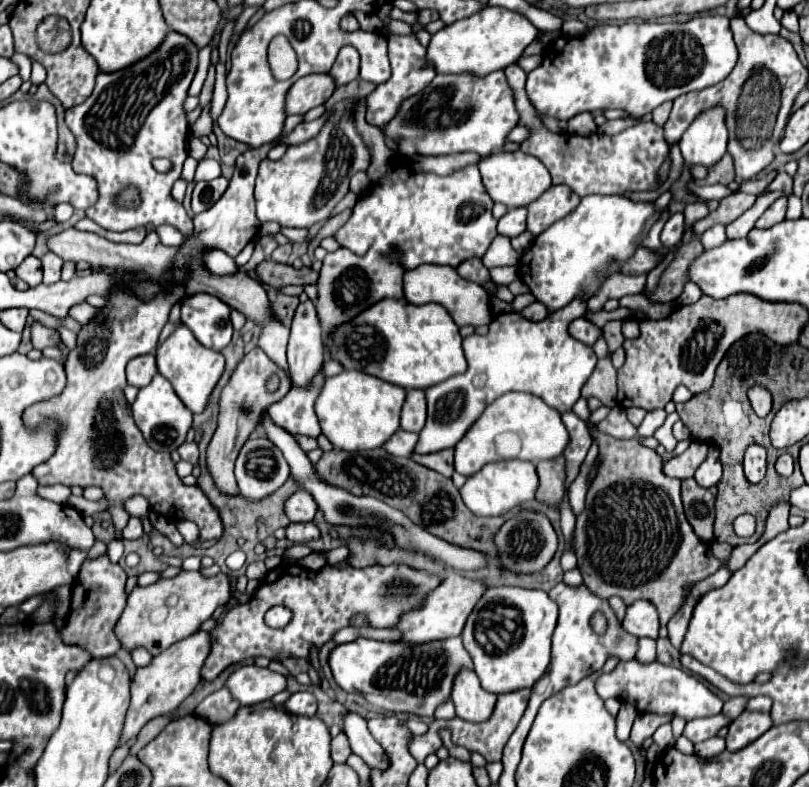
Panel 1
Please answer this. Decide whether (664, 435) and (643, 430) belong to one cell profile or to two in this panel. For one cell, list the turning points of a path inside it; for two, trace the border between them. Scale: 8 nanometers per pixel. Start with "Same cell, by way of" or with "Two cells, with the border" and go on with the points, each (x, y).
Two cells, with the border (653, 436), (653, 434), (664, 424), (664, 421), (667, 419), (667, 415)

